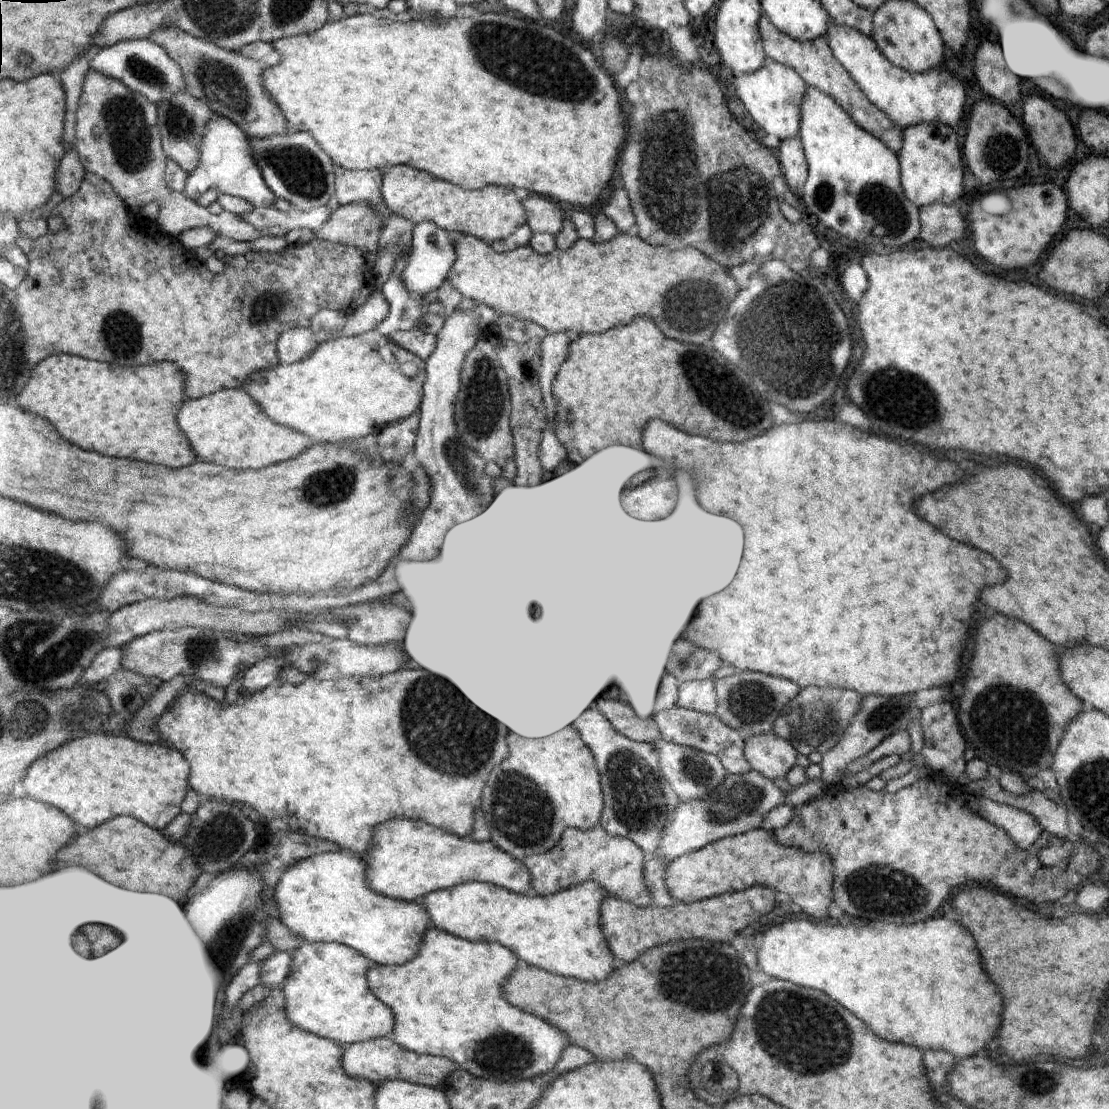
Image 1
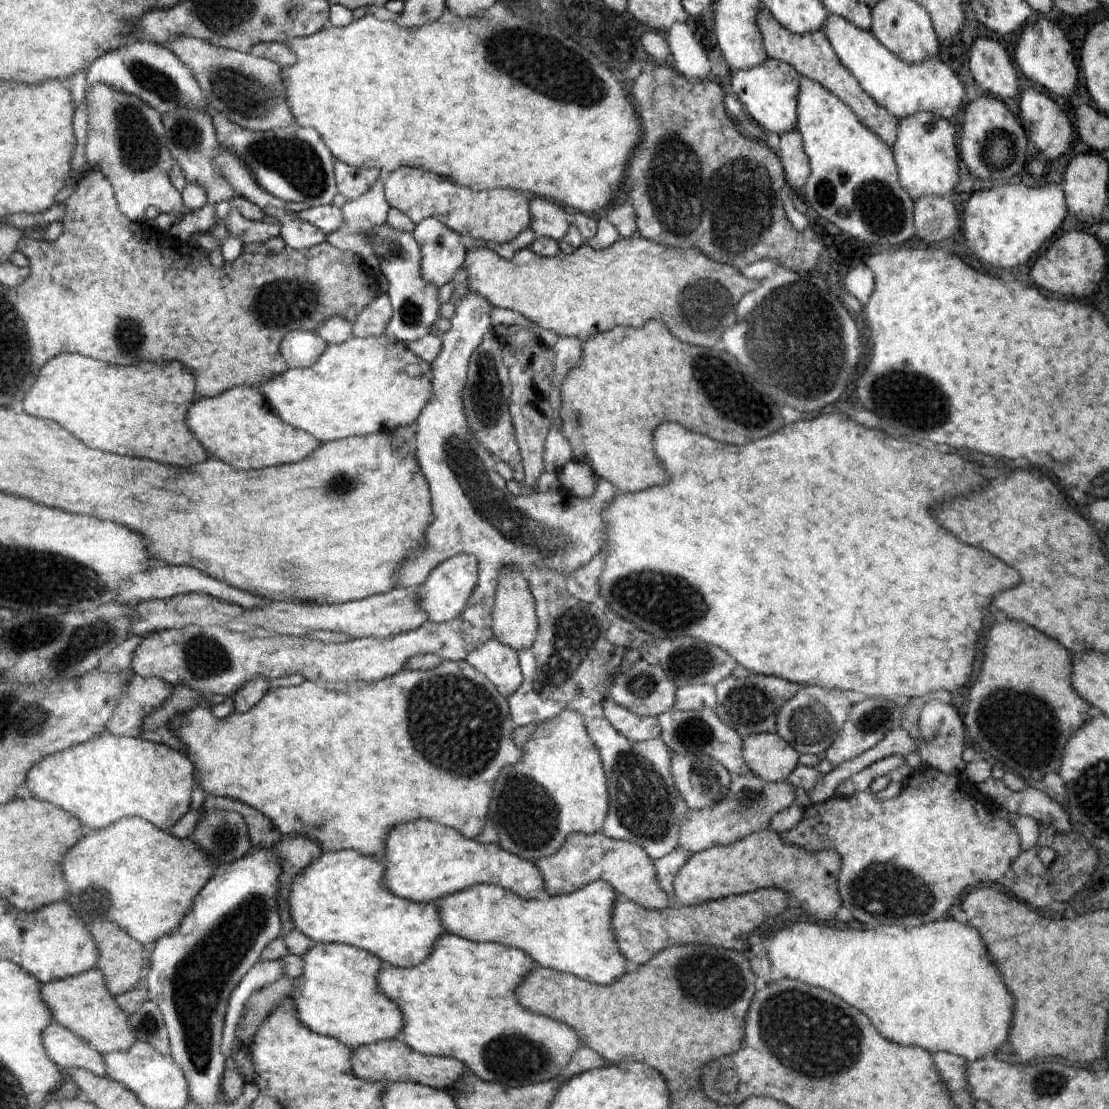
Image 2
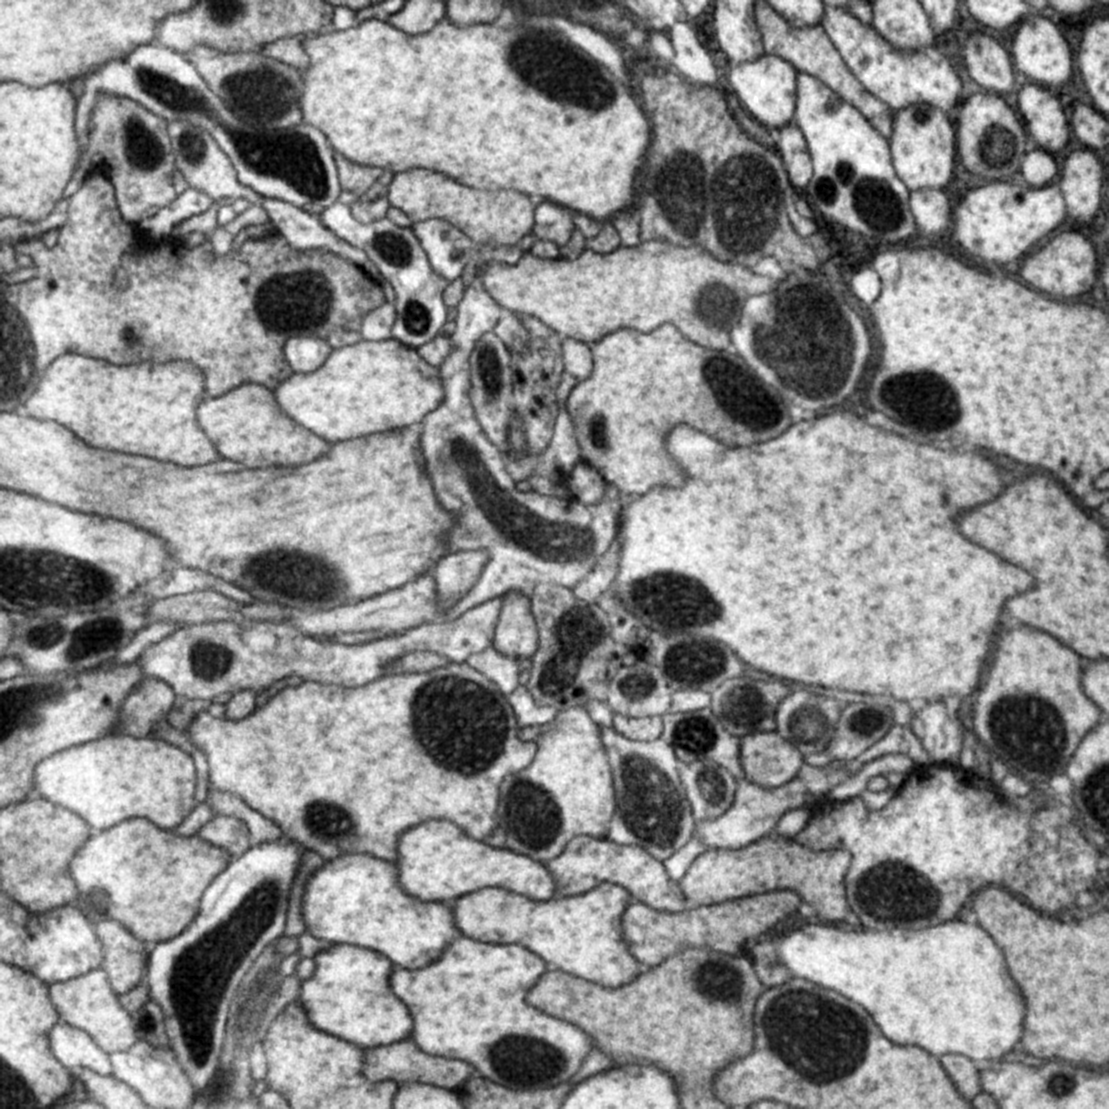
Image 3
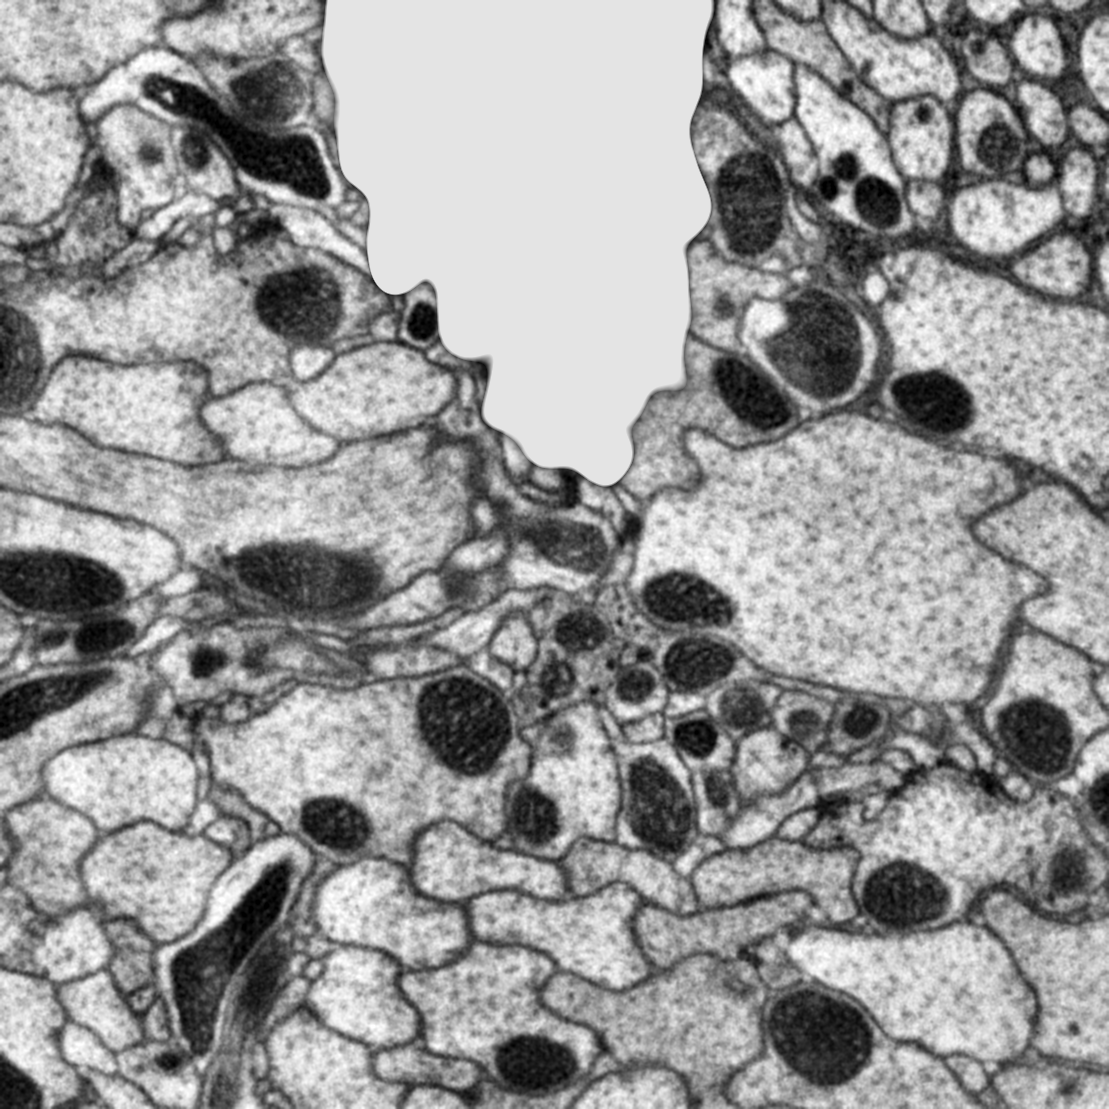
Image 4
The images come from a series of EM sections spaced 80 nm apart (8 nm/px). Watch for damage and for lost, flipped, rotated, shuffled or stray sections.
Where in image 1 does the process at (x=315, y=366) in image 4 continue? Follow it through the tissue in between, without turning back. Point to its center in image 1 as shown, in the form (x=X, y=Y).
(x=296, y=345)

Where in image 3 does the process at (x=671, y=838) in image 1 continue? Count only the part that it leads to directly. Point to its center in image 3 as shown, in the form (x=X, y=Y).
(x=756, y=812)

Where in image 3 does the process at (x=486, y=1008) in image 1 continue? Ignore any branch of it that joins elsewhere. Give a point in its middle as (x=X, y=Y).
(x=471, y=1006)

